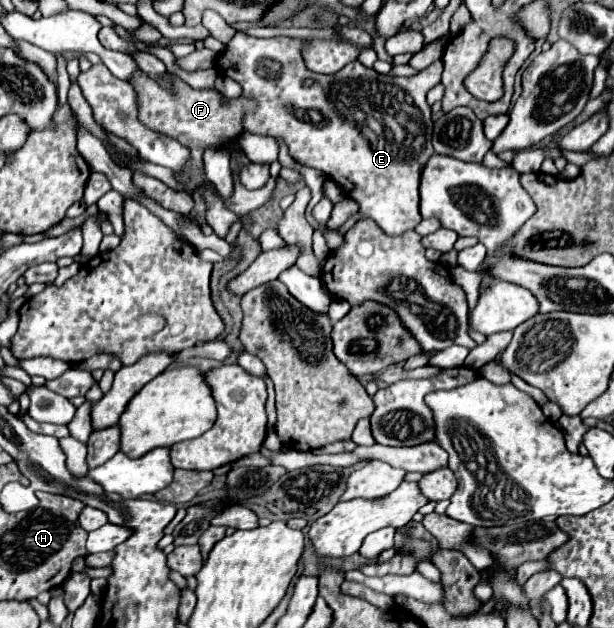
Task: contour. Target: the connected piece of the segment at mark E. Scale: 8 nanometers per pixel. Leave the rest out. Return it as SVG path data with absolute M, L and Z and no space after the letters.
M238 31L228 43L226 51L218 55L218 69L238 81L244 89L242 95L256 97L256 113L248 113L246 131L280 137L292 159L306 167L314 167L336 181L342 193L360 205L360 213L376 221L386 235L402 235L414 229L422 217L418 211L420 201L420 173L428 159L434 155L432 147L432 117L426 103L426 93L440 83L442 61L432 63L412 77L380 75L358 61L348 63L334 75L320 75L306 67L302 57L302 41L292 37L258 39Z

